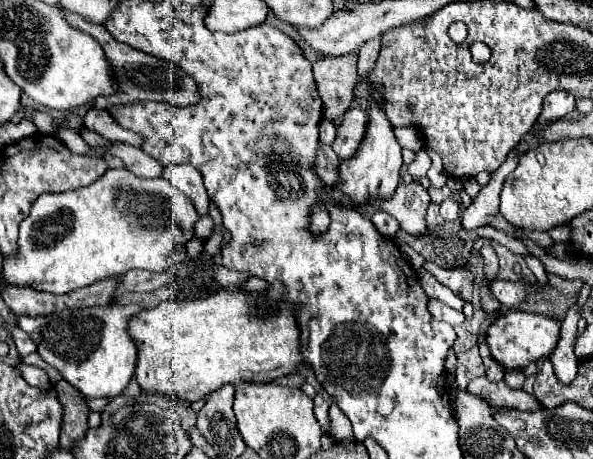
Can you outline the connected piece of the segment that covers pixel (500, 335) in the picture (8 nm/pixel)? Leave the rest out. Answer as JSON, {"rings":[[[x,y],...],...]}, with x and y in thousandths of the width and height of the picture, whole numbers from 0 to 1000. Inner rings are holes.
{"rings":[[[863,673],[863,678],[853,678],[850,686],[843,686],[823,712],[820,743],[823,743],[830,778],[843,795],[850,795],[853,804],[880,804],[894,791],[904,791],[911,778],[927,773],[938,760],[938,752],[944,743],[944,712],[948,712],[948,699],[941,699],[941,695]]]}

